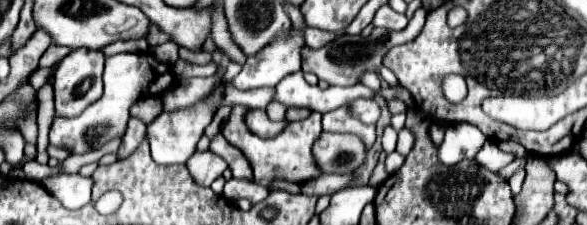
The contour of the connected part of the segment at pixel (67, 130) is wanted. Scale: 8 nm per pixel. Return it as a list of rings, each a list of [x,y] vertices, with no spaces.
[[[119,53],[105,59],[105,73],[103,73],[105,91],[99,101],[89,105],[77,117],[61,117],[55,115],[51,131],[49,131],[49,145],[65,147],[69,153],[83,155],[93,151],[95,147],[101,149],[109,139],[123,135],[129,119],[131,105],[141,97],[143,91],[153,89],[153,95],[161,93],[161,75],[159,75],[159,61],[151,53]]]

